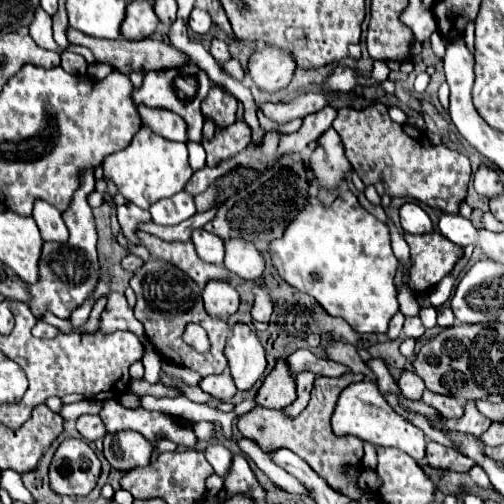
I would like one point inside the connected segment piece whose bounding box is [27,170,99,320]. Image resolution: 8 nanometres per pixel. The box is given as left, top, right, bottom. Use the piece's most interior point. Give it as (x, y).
(68, 272)

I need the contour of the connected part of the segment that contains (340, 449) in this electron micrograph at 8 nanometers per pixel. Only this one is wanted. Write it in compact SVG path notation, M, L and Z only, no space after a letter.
M347 372L339 378L327 378L327 376L319 376L315 380L313 392L311 392L311 402L309 406L295 418L287 418L281 410L267 410L267 408L253 408L249 414L241 416L237 422L237 428L241 432L243 438L253 440L263 452L271 454L279 448L289 448L293 450L299 458L303 458L325 482L329 482L329 486L341 494L345 494L351 500L357 500L363 496L363 490L357 486L357 482L345 474L347 466L353 466L357 470L363 470L363 442L355 436L341 436L337 438L331 430L331 414L333 408L337 404L337 398L341 394L341 390L353 382L361 382L365 380L363 374L353 374Z

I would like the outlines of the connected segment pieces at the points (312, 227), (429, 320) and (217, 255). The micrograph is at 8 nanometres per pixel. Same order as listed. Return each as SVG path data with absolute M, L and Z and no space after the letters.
M349 190L341 192L341 196L331 206L323 206L317 196L309 196L309 202L311 204L307 204L293 218L293 224L285 228L285 236L269 244L271 262L279 278L295 290L313 296L329 316L343 318L355 332L387 332L389 320L393 318L393 314L399 312L397 290L393 284L397 272L397 258L391 250L387 224L379 222L373 214L369 214Z
M433 306L421 307L419 318L421 318L425 328L433 328L437 324L437 310Z
M195 230L191 234L191 240L193 240L195 250L197 250L201 260L205 260L209 264L223 266L225 248L223 248L223 240L219 236L213 236L213 234L205 232L205 230Z

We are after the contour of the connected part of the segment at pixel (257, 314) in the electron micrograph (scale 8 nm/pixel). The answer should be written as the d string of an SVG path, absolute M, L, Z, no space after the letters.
M253 286L253 294L255 294L255 304L253 304L253 318L259 322L269 322L269 316L273 312L273 300L269 296L269 292L263 286Z

